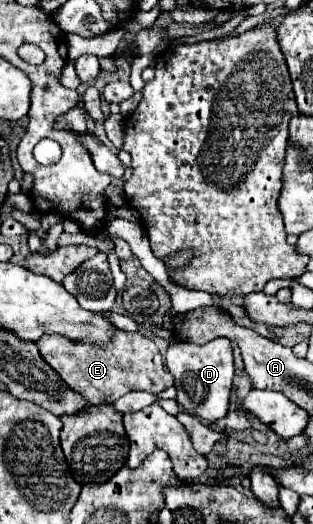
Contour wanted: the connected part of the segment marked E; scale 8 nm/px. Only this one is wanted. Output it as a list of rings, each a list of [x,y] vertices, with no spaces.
[[[116,330],[114,340],[108,346],[90,346],[66,340],[62,336],[42,336],[36,342],[42,358],[60,374],[60,378],[72,388],[78,390],[88,404],[112,404],[120,396],[132,390],[146,390],[152,394],[162,392],[164,388],[174,384],[174,378],[168,370],[164,370],[162,356],[156,344],[138,332]]]

